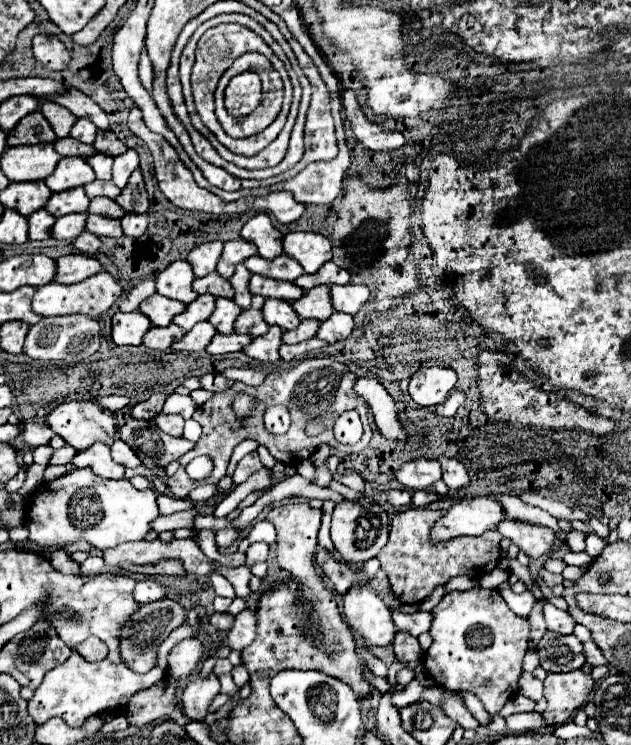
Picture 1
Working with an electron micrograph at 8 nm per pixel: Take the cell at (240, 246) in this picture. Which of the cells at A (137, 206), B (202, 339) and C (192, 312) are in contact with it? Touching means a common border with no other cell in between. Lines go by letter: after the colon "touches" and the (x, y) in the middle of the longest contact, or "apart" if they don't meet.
A: apart
B: apart
C: apart

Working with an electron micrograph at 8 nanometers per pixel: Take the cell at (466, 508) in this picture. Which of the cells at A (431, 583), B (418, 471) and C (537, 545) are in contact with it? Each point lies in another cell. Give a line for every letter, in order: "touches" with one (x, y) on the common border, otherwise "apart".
A: touches (453, 537)
B: apart
C: touches (500, 521)

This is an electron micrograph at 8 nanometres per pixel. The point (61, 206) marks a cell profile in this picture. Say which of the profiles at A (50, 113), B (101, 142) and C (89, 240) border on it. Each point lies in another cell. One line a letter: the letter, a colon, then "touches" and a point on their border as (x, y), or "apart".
A: apart
B: apart
C: apart

